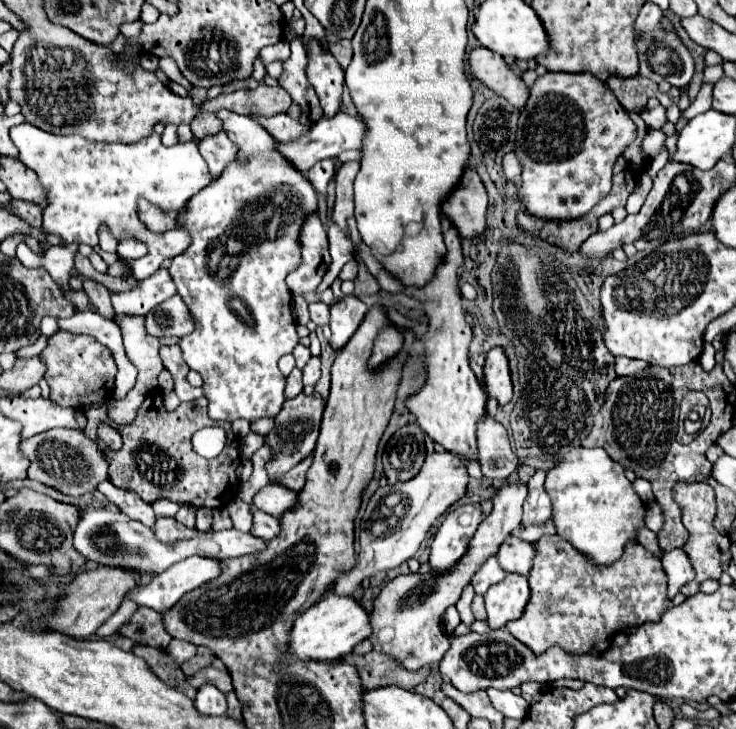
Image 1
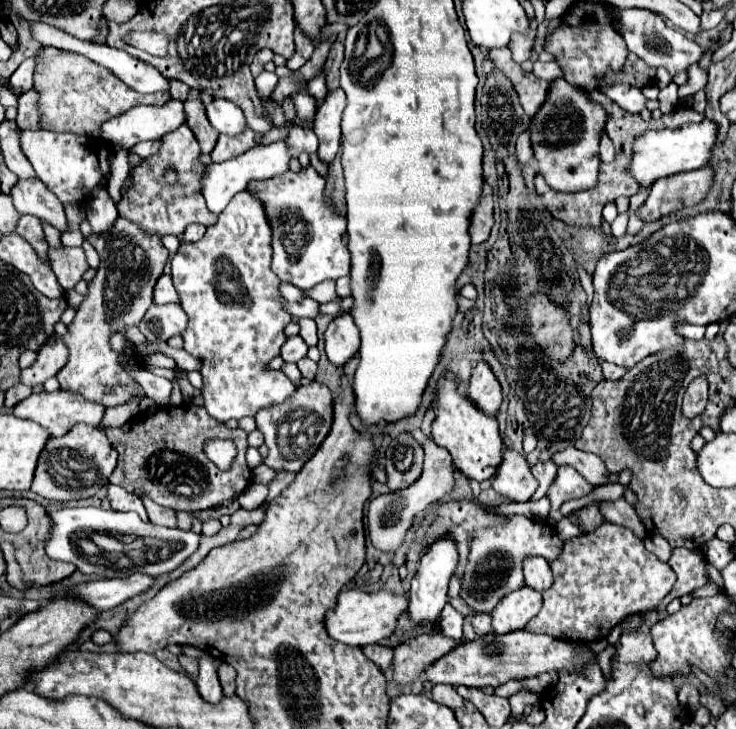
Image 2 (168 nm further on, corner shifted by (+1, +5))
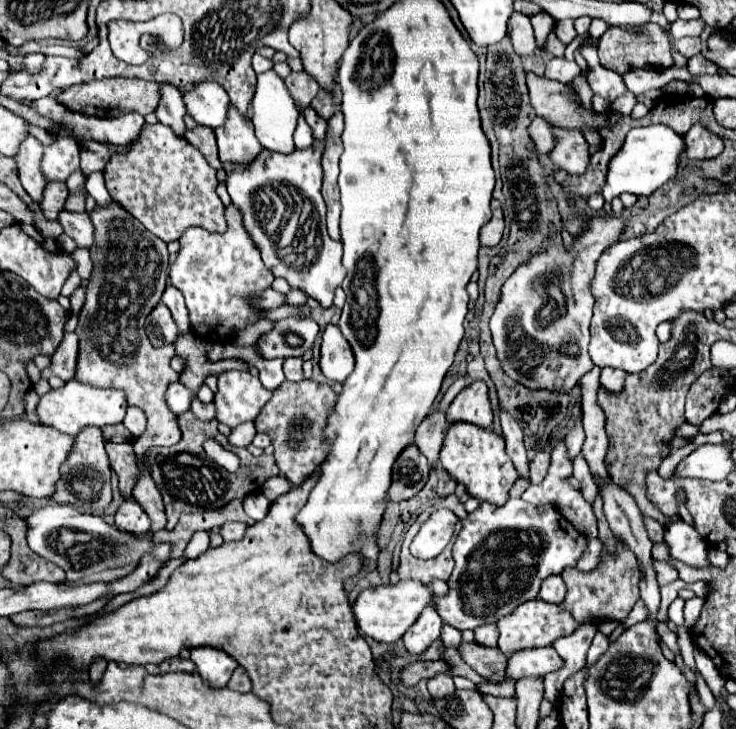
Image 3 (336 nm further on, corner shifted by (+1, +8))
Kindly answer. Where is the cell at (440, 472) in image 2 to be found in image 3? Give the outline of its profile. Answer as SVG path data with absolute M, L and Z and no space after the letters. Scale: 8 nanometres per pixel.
M434 410L422 420L422 424L416 430L414 444L420 448L424 456L428 456L430 464L438 462L438 452L442 448L442 436L444 436L446 426L448 426L446 414L440 410Z

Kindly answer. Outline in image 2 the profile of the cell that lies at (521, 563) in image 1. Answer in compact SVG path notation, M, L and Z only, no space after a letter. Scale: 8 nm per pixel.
M530 557L524 561L524 577L526 577L526 585L540 593L552 587L552 571L542 557Z

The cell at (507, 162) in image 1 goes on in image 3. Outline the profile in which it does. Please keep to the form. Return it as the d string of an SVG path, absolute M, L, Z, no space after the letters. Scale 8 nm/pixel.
M538 116L532 120L532 124L528 126L528 132L530 132L530 138L538 150L538 154L548 154L552 150L552 132L550 132L550 126L540 120Z

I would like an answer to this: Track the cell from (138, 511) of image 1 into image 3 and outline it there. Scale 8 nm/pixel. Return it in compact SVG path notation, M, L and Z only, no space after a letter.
M124 500L118 506L114 520L116 520L118 528L126 530L126 532L148 532L150 530L148 514L134 500Z

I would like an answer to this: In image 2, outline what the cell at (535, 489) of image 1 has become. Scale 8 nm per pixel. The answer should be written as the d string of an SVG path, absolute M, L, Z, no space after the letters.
M540 461L540 463L536 463L534 467L532 467L532 475L538 479L538 483L540 483L540 487L538 487L538 491L536 491L536 495L532 497L532 501L536 501L536 499L540 499L540 497L544 497L546 495L546 491L548 491L548 487L552 485L552 481L554 481L554 477L556 477L556 465L552 463L552 461Z

